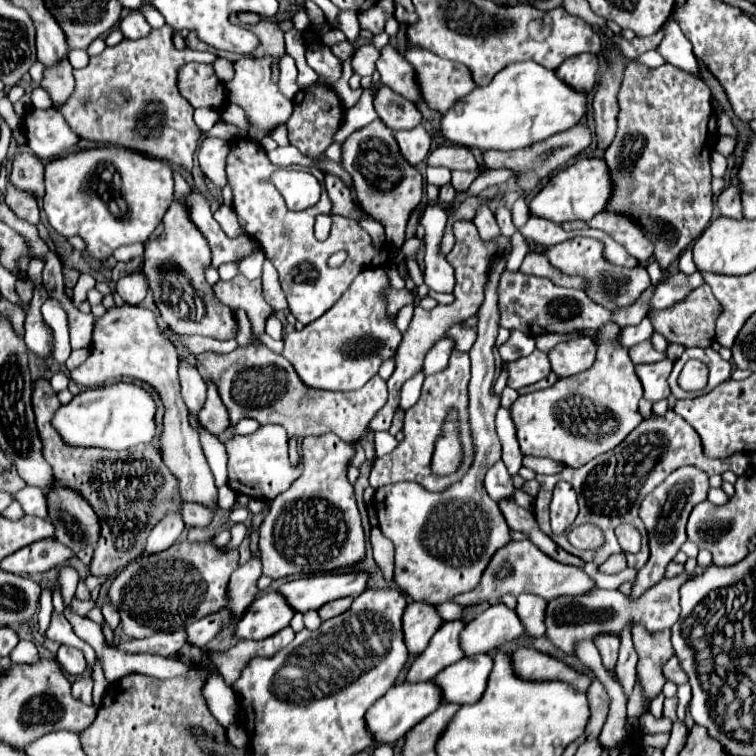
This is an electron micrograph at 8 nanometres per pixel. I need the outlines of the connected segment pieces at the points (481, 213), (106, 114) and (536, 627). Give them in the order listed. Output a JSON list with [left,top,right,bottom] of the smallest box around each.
[[474,207,500,243],[54,25,216,173],[516,595,546,637]]

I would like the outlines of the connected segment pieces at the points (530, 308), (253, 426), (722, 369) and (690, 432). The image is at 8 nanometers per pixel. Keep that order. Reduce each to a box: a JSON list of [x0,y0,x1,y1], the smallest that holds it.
[[498,271,656,337],[232,419,260,435],[668,349,732,399],[536,409,750,569]]

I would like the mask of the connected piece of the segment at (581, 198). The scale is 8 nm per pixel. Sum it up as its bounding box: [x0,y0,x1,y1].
[530,159,610,223]

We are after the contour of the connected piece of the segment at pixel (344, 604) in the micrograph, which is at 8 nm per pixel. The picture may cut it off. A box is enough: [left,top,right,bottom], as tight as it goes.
[318,597,352,621]

